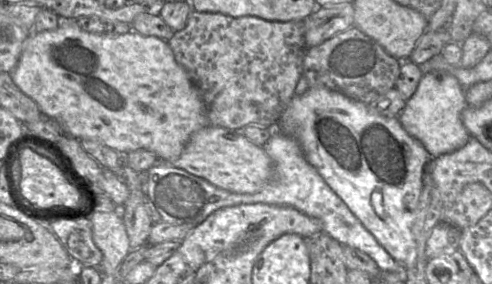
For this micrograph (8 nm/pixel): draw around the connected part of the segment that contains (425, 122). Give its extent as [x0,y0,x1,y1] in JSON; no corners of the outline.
[398,72,470,158]

